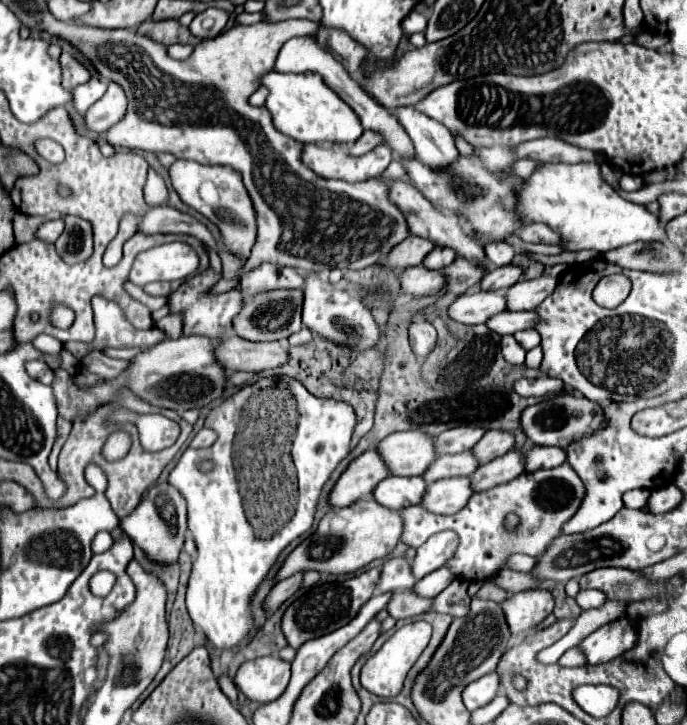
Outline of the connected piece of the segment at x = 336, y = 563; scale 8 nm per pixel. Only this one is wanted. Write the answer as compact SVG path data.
M373 498L359 500L347 508L331 510L327 512L319 524L317 530L307 536L281 564L281 568L275 574L275 584L297 574L297 572L309 572L317 570L321 574L351 574L367 566L369 562L377 558L385 558L395 544L399 542L403 532L403 520L399 512L391 508L383 508Z

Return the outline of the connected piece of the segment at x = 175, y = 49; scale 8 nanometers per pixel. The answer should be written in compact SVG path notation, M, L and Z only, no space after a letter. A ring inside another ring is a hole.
M173 44L169 46L169 56L175 60L185 60L187 56L191 56L193 46L191 44Z

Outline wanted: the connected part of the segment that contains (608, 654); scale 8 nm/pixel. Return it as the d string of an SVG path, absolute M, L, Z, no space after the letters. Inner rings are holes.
M625 618L609 622L589 634L579 648L585 652L589 664L609 662L637 644L637 626Z

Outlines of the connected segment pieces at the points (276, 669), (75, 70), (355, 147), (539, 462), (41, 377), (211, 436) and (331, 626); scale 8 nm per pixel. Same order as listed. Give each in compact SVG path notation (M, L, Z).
M261 656L239 666L233 682L249 700L267 704L277 700L291 678L291 664L277 656Z
M63 52L59 62L61 62L61 70L63 70L63 88L73 90L91 78L89 70L83 64L79 64L75 58L71 58L69 54Z
M365 130L365 132L361 134L361 138L349 146L349 154L351 154L351 156L363 156L363 154L367 154L371 148L375 148L375 146L381 144L381 142L383 142L383 138L381 138L377 132Z
M529 446L527 450L523 450L525 472L535 472L541 468L555 468L555 466L561 466L565 460L567 460L567 454L559 448Z
M25 362L25 366L27 366L27 374L31 378L39 380L41 384L51 384L53 370L47 364L43 364L43 362Z
M201 428L197 434L195 434L195 438L191 440L191 448L205 448L205 446L209 446L211 442L215 440L215 432L211 432L209 428Z
M371 568L353 578L341 580L341 582L321 582L309 590L305 590L303 598L297 598L285 610L285 616L283 616L283 632L285 632L289 646L299 648L303 642L325 636L341 626L345 626L349 620L353 620L357 616L357 612L361 610L361 606L373 596L379 576L381 576L381 572L377 568Z

